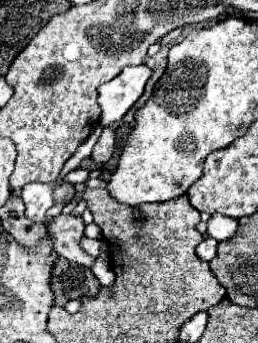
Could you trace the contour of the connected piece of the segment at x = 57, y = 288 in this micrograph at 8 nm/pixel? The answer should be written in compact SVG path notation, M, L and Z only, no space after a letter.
M65 258L55 260L55 266L51 270L51 290L55 294L55 306L65 306L69 300L81 300L83 296L95 296L99 286L99 280L89 268L71 264Z

